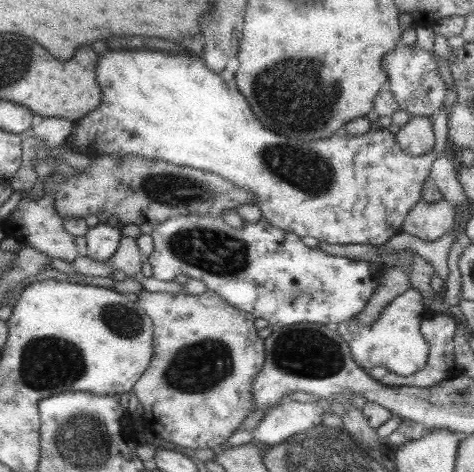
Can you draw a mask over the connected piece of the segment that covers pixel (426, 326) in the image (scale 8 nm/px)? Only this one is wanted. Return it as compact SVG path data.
M428 313L421 319L419 332L426 342L428 342L428 355L425 366L418 371L407 375L396 375L390 369L382 366L374 366L370 368L370 377L382 386L409 386L409 387L431 387L436 383L442 382L448 377L452 377L458 372L458 367L454 361L454 353L452 351L452 336L456 331L456 323L452 315L447 313Z

